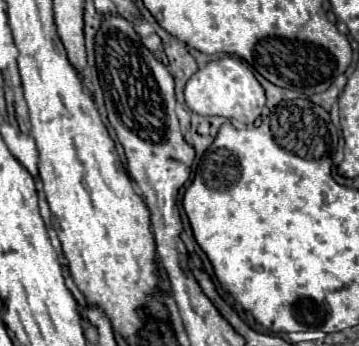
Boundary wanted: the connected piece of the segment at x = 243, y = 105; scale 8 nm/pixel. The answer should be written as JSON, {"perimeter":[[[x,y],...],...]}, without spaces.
{"perimeter":[[[230,55],[214,59],[198,69],[186,83],[184,97],[186,105],[198,115],[220,115],[226,119],[238,119],[242,123],[254,123],[266,105],[266,93],[254,77],[250,65]]]}

